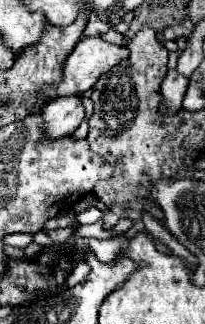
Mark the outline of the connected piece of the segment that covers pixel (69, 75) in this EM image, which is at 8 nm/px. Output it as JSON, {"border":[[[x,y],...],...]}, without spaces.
{"border":[[[84,37],[80,39],[80,43],[72,49],[72,53],[66,57],[64,67],[62,67],[62,81],[58,85],[44,85],[42,87],[42,95],[48,101],[50,97],[62,97],[62,95],[80,95],[88,89],[94,87],[94,83],[100,79],[102,73],[110,71],[114,65],[118,65],[122,59],[126,59],[128,51],[124,45],[112,45],[108,41],[104,41],[102,37]]]}

